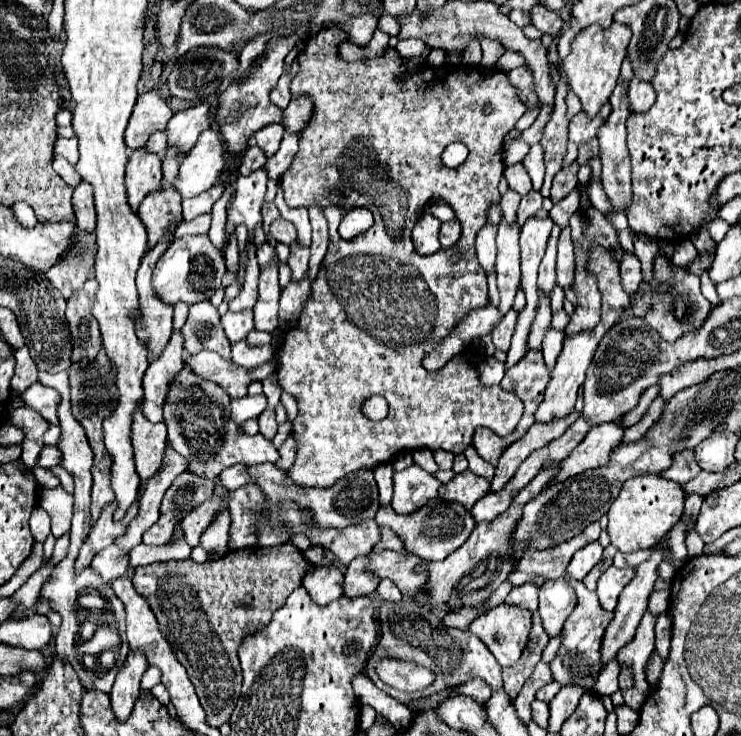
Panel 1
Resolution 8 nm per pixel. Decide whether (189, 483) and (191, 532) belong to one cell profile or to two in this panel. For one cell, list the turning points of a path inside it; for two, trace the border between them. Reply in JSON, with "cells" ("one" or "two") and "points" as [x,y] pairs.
{"cells":"two","points":[[182,521],[194,508],[203,504],[206,500],[210,500],[213,495]]}

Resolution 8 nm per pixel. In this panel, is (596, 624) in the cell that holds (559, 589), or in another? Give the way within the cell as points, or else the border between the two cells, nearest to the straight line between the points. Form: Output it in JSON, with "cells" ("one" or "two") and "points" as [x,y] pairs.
{"cells":"two","points":[[561,633],[564,622],[574,611],[577,604],[575,590],[563,577]]}

